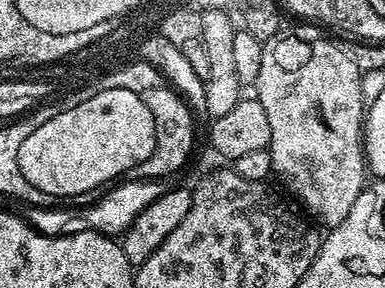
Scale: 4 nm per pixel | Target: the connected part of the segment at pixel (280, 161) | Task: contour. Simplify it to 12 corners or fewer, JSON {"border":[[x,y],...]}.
{"border":[[315,25],[264,43],[273,172],[321,228],[366,186],[362,72]]}

